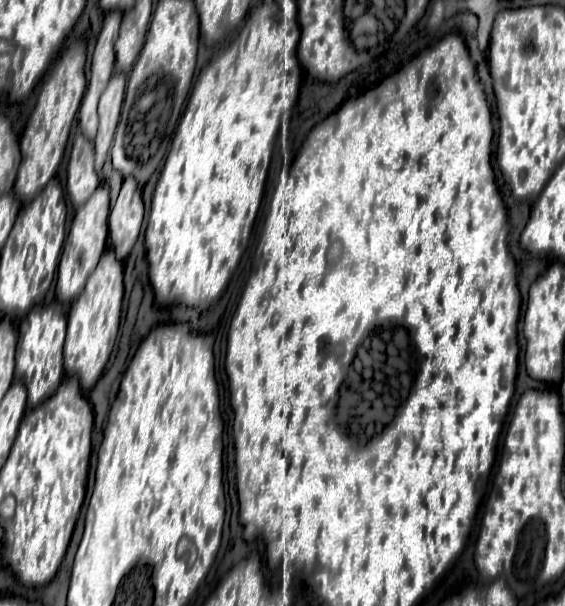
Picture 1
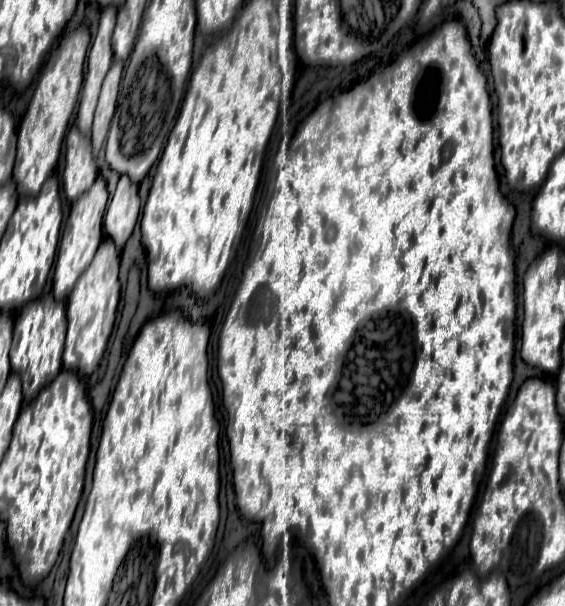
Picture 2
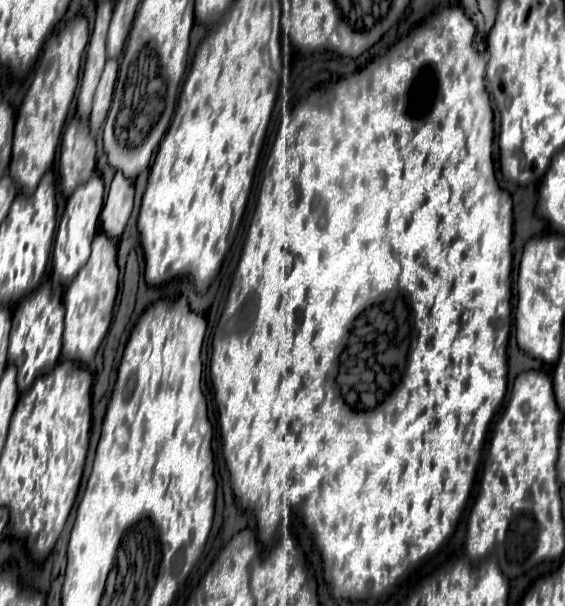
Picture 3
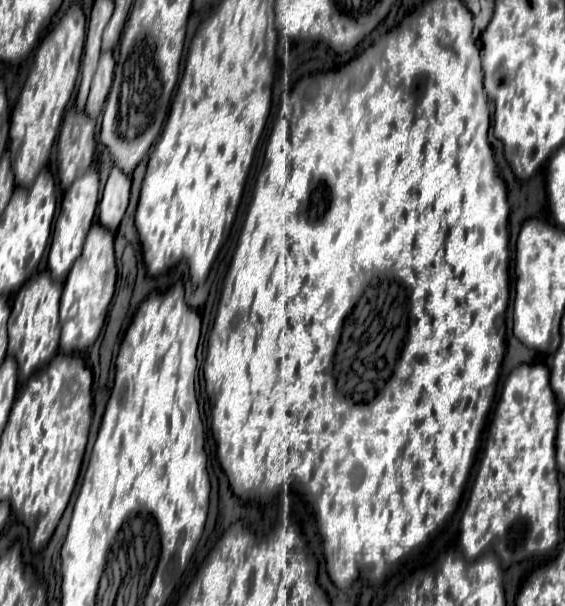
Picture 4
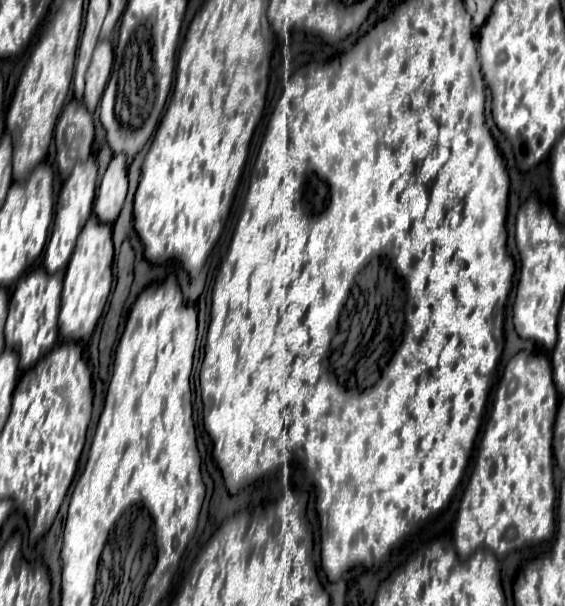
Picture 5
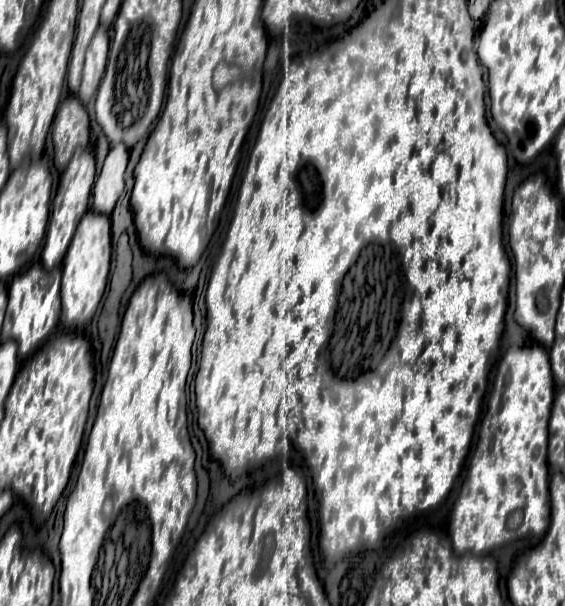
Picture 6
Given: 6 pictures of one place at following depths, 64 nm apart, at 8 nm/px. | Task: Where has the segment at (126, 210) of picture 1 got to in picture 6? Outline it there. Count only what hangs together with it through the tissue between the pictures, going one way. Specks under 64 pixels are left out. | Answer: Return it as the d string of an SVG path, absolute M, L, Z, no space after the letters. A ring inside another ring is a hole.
M112 144L104 166L96 178L96 184L92 188L92 210L110 214L114 210L114 204L124 190L124 172L128 164L128 152L122 148L122 144Z

